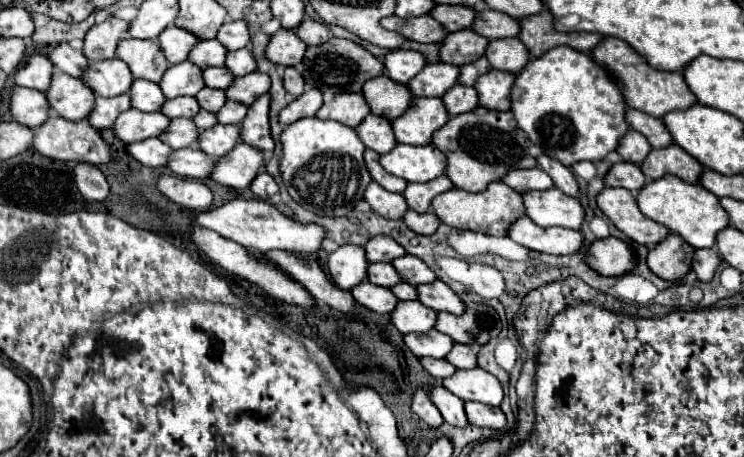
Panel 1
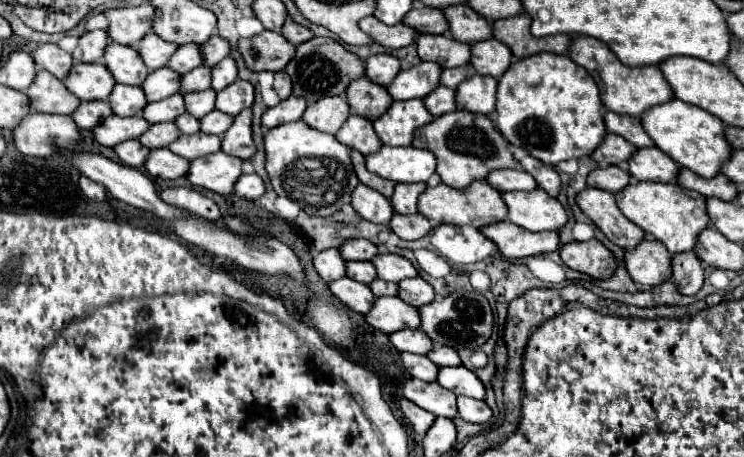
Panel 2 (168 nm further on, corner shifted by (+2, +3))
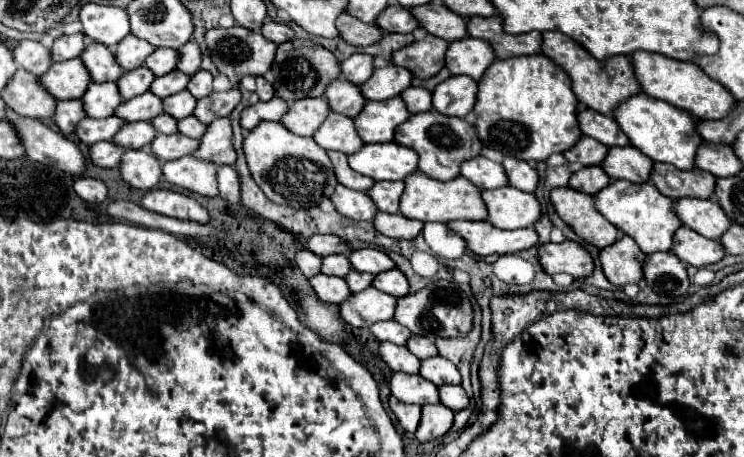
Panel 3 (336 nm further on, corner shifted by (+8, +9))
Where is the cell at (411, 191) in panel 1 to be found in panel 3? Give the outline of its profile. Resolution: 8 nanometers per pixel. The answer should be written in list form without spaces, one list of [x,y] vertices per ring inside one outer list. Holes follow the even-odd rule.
[[[379,181],[367,193],[385,213],[399,213],[399,201],[403,195],[403,181]]]

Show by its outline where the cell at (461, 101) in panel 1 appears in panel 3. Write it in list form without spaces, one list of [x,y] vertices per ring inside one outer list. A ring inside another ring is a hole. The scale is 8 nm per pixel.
[[[411,85],[409,89],[403,91],[403,101],[407,101],[407,109],[409,113],[423,113],[423,111],[431,111],[433,109],[433,93],[425,87],[417,87],[417,85]]]

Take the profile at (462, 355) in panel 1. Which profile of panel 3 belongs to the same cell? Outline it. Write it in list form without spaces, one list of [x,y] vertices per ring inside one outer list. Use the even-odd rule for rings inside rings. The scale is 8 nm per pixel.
[[[413,335],[409,341],[407,341],[407,349],[417,355],[419,359],[429,359],[429,357],[435,357],[439,355],[437,349],[435,349],[435,343],[431,343],[427,337],[419,337],[419,335]]]

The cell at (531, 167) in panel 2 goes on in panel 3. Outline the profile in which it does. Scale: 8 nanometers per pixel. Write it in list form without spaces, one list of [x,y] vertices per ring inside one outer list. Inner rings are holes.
[[[505,157],[503,167],[505,167],[505,173],[513,187],[517,187],[521,191],[529,191],[529,193],[533,193],[537,189],[539,173],[527,161],[519,161],[517,157]]]

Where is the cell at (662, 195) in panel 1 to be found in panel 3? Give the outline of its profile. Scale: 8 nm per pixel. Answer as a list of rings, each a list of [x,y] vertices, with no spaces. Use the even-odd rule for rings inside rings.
[[[613,179],[605,189],[597,193],[595,207],[605,219],[609,219],[629,237],[633,237],[645,255],[669,251],[673,245],[675,231],[683,225],[675,217],[675,199],[663,197],[663,193],[659,193],[659,189],[655,189],[655,185],[651,183],[631,183],[623,179]]]

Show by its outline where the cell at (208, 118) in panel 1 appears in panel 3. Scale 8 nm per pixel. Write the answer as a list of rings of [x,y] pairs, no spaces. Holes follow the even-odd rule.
[[[163,113],[159,117],[153,119],[153,127],[159,131],[159,133],[165,133],[165,135],[171,135],[171,133],[177,133],[177,121],[175,117]]]

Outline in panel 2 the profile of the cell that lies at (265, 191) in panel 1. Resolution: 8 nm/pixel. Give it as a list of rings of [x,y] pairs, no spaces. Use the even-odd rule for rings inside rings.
[[[251,173],[251,175],[241,175],[235,183],[235,189],[233,193],[237,197],[243,197],[247,201],[257,201],[263,193],[265,193],[265,185],[261,181],[261,177],[257,173]]]

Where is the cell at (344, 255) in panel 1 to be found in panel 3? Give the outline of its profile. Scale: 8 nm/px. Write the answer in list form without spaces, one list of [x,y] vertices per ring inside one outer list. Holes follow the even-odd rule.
[[[303,249],[297,253],[297,267],[307,275],[307,277],[315,277],[321,273],[321,257],[311,253],[309,249]]]

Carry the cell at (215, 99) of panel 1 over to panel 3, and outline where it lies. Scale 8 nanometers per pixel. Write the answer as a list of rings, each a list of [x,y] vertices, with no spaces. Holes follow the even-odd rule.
[[[179,91],[179,93],[169,95],[167,99],[163,99],[165,113],[173,115],[175,119],[183,119],[183,117],[191,115],[195,105],[197,105],[197,99],[191,97],[191,93],[187,93],[187,91]]]

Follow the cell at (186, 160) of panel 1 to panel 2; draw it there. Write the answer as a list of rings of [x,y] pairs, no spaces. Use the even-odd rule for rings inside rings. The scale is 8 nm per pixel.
[[[153,149],[145,159],[145,169],[151,177],[157,179],[177,179],[183,177],[189,169],[189,161],[177,159],[169,149]]]

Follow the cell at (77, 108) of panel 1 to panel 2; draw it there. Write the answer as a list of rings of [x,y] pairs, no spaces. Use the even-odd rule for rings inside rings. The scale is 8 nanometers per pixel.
[[[37,71],[25,95],[29,97],[31,109],[49,115],[71,115],[71,111],[81,103],[75,95],[69,95],[69,91],[65,91],[61,79],[53,79],[53,75],[49,75],[47,71]]]

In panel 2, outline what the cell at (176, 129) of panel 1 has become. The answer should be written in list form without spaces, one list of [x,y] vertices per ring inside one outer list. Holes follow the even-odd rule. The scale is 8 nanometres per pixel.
[[[157,123],[157,125],[151,125],[139,137],[139,143],[145,145],[147,149],[159,149],[159,147],[167,147],[177,137],[179,137],[179,131],[177,127],[173,127],[173,123]]]

